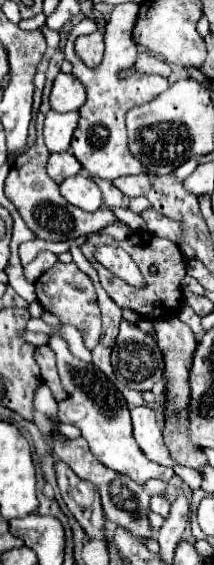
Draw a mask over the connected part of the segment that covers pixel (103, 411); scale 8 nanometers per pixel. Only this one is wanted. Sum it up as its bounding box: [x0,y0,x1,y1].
[36,334,174,482]

